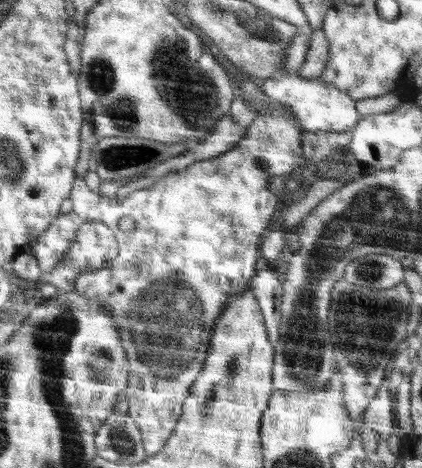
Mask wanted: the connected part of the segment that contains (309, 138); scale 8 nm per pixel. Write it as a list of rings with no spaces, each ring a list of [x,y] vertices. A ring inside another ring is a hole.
[[[306,131],[303,132],[303,154],[307,163],[321,162],[326,159],[331,150],[338,148],[346,150],[352,139],[352,131]]]

